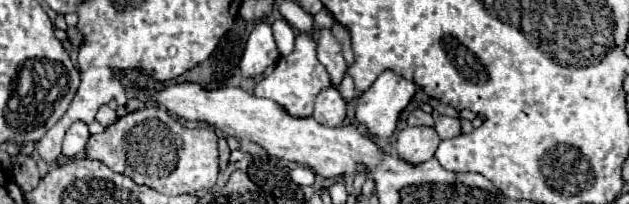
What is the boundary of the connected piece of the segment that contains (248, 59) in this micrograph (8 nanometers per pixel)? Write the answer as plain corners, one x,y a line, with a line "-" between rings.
258,23
254,31
250,33
244,55
240,59
240,71
242,77
258,77
266,71
266,67
274,65
278,61
280,53
272,37
272,27
266,23

